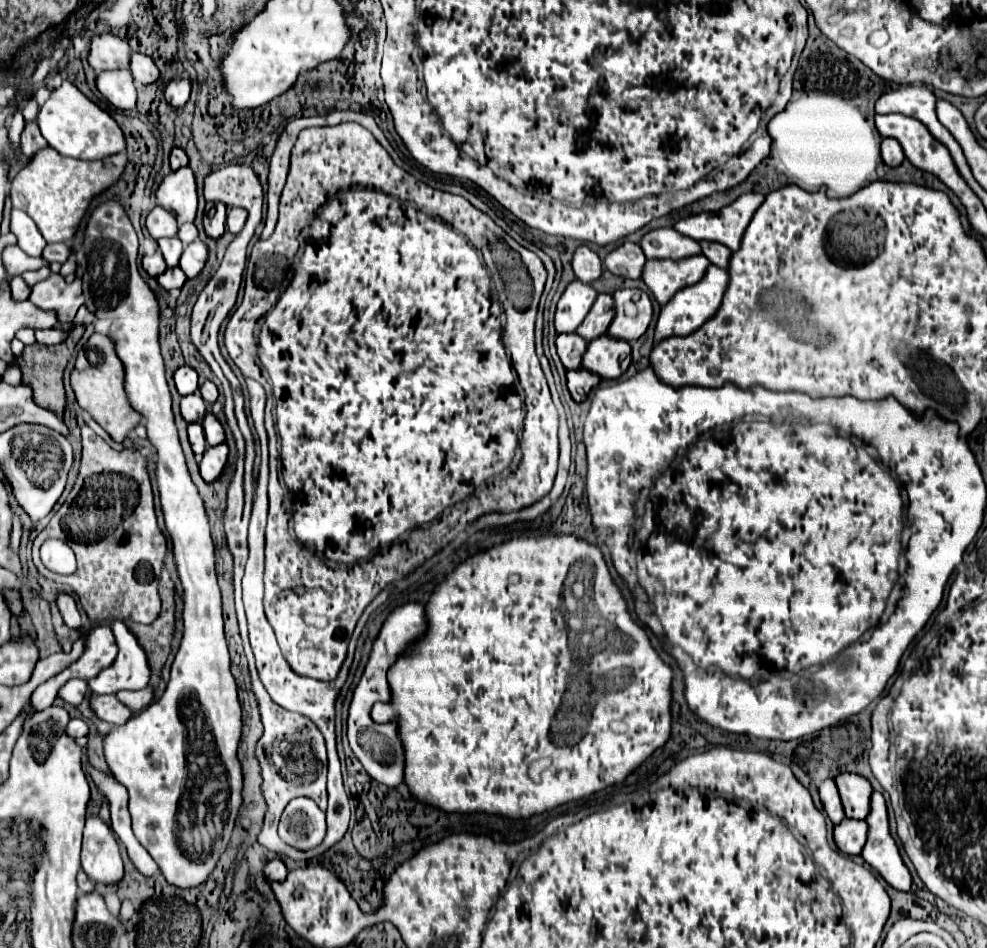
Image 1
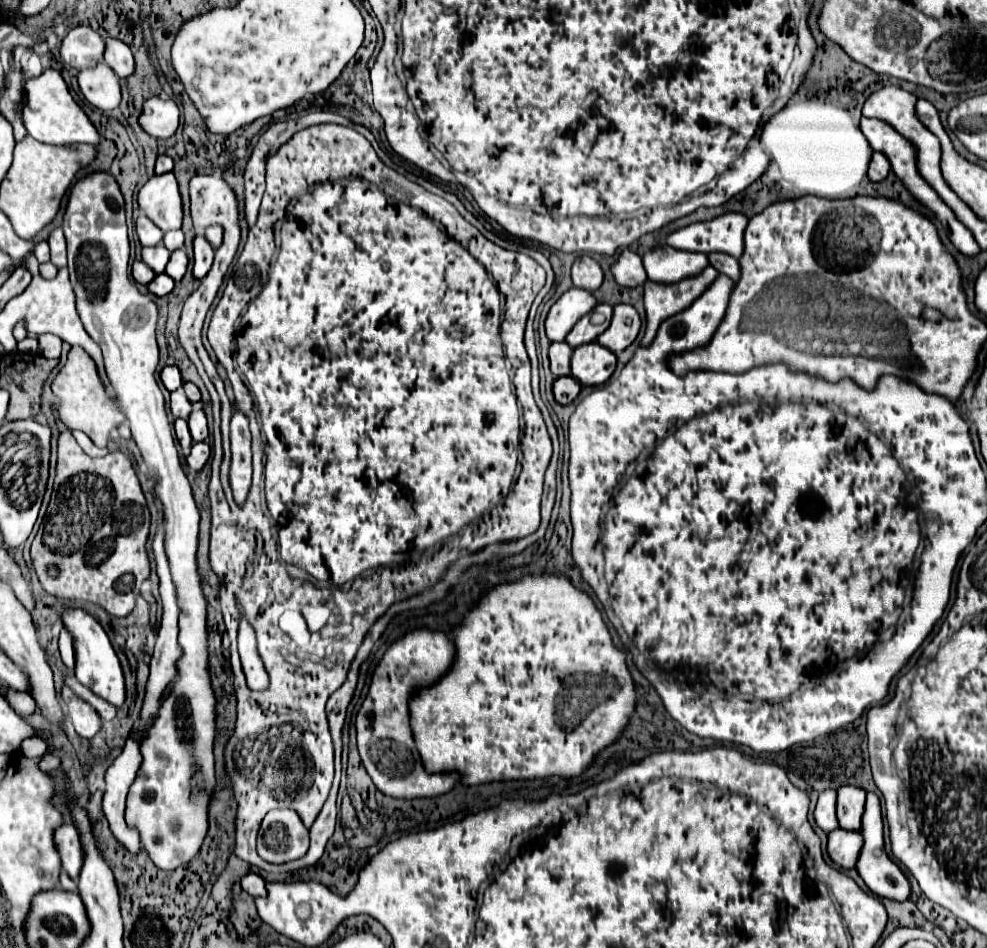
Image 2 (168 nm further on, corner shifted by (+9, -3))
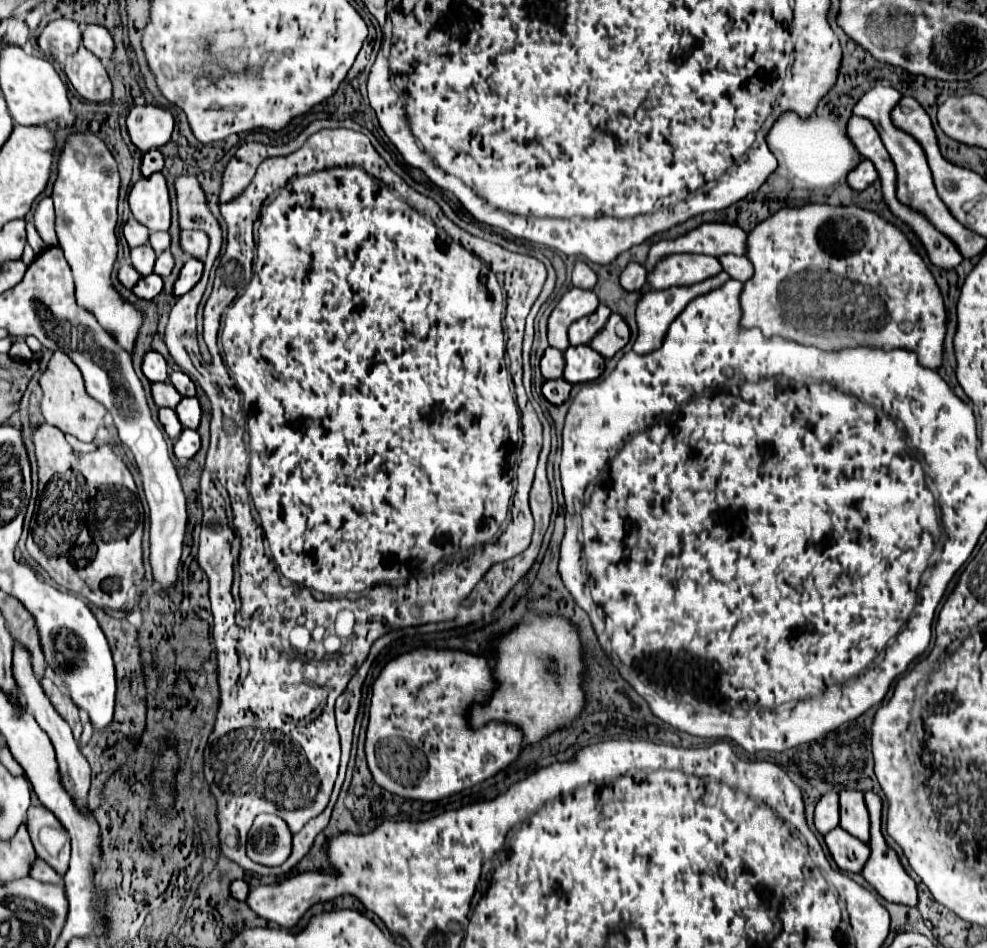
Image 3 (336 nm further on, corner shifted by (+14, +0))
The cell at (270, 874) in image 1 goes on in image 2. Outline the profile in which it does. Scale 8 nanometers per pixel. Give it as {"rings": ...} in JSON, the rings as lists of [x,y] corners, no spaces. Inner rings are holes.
{"rings":[[[247,873],[243,879],[241,879],[241,887],[243,891],[247,891],[249,895],[253,897],[263,897],[267,895],[267,889],[265,889],[265,879],[257,873]]]}

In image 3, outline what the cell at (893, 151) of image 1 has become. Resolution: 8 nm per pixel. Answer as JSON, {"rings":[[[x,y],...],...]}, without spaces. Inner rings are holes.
{"rings":[[[862,160],[862,162],[858,164],[858,168],[854,168],[854,170],[848,174],[846,182],[848,182],[848,186],[850,186],[852,190],[860,192],[860,190],[868,188],[876,178],[878,178],[878,172],[874,170],[872,162],[864,162],[864,160]]]}

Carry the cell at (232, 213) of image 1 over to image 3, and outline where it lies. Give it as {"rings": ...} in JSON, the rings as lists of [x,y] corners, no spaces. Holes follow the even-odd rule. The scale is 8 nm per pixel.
{"rings":[[[184,230],[180,232],[180,248],[188,256],[204,260],[208,250],[208,238],[200,230]]]}

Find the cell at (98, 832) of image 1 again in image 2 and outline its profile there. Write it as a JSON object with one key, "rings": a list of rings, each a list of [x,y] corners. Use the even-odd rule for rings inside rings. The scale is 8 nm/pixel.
{"rings":[[[71,823],[63,825],[61,829],[55,831],[55,841],[57,841],[57,849],[61,853],[63,869],[69,873],[69,877],[73,881],[77,881],[81,867],[85,863],[85,851],[83,851],[83,843],[79,839],[77,827]]]}

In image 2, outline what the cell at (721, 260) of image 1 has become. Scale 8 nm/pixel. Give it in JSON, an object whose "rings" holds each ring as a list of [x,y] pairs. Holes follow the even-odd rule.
{"rings":[[[709,253],[707,259],[719,273],[731,277],[733,281],[739,279],[739,263],[737,263],[735,257],[731,257],[727,253]]]}

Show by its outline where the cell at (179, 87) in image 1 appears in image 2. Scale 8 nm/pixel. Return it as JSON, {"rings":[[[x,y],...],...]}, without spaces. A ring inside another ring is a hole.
{"rings":[[[151,97],[143,105],[143,115],[139,117],[139,123],[149,135],[157,139],[167,139],[175,133],[179,125],[179,107],[173,99]]]}

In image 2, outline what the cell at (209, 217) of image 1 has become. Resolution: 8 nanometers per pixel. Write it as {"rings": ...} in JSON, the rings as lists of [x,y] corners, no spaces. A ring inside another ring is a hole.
{"rings":[[[201,233],[195,235],[193,247],[195,247],[193,275],[195,275],[197,279],[203,279],[203,277],[207,275],[207,271],[211,269],[211,263],[213,263],[213,247],[211,247],[211,243],[205,239],[205,235],[201,235]]]}

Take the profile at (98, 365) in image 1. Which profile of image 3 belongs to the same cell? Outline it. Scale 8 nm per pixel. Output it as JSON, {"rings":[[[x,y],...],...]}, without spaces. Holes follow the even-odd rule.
{"rings":[[[54,352],[48,368],[44,370],[44,374],[40,376],[40,386],[42,386],[42,400],[40,400],[40,408],[42,408],[42,416],[48,424],[60,428],[64,434],[72,434],[82,442],[92,442],[98,426],[102,424],[102,418],[106,414],[106,408],[98,402],[94,402],[86,390],[84,390],[84,382],[82,382],[82,374],[78,370],[78,366],[74,366],[74,362],[64,354],[64,352]]]}

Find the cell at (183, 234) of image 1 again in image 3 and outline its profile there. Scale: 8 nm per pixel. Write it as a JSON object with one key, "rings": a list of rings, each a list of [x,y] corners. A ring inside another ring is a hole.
{"rings":[[[152,232],[148,244],[154,248],[156,254],[162,254],[170,246],[170,234],[168,232]]]}

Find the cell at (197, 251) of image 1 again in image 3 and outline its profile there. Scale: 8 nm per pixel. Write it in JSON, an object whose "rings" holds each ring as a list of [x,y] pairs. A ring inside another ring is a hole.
{"rings":[[[170,250],[162,252],[158,258],[156,258],[156,266],[154,266],[154,274],[166,278],[170,272],[172,272],[172,266],[174,266],[174,258],[170,254]]]}

